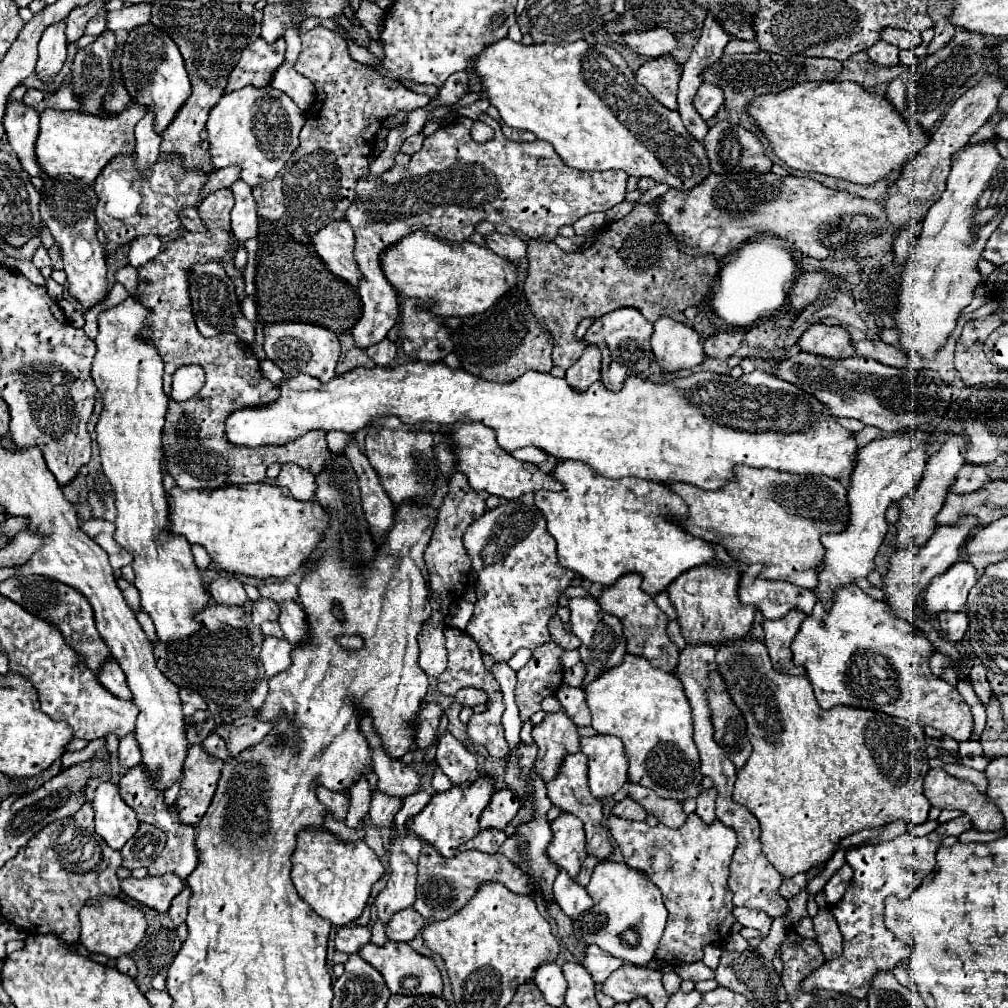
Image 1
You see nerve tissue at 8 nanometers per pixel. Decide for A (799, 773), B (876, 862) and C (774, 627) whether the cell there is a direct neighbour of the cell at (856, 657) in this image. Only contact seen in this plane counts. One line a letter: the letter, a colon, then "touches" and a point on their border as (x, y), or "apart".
A: touches (857, 707)
B: apart
C: touches (791, 650)

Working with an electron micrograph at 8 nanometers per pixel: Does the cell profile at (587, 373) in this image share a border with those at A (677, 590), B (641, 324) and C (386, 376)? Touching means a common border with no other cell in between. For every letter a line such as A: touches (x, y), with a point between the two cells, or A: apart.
A: apart
B: touches (600, 357)
C: touches (577, 390)

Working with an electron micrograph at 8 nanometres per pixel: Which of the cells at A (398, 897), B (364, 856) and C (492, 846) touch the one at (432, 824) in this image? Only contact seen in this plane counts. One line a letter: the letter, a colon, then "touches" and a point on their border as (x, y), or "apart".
A: touches (416, 836)
B: apart
C: touches (467, 839)

